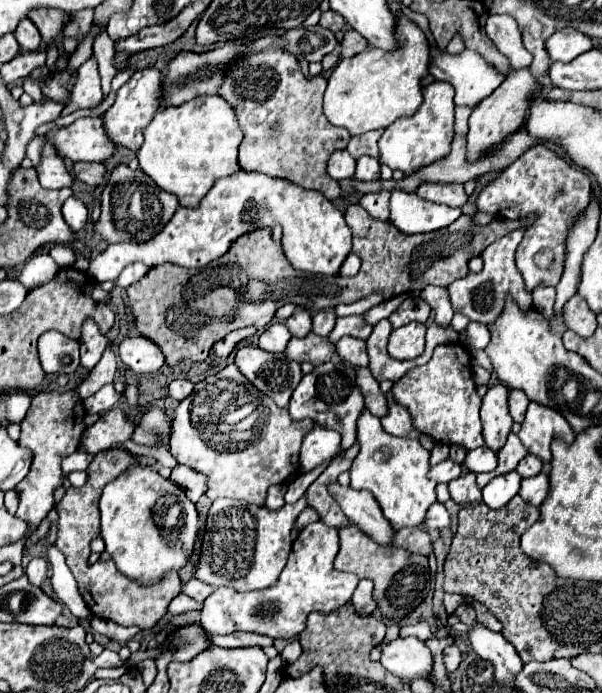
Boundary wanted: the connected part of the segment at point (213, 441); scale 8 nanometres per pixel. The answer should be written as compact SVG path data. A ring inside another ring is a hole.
M230 363L220 373L200 381L192 395L180 401L174 409L170 449L178 463L208 477L206 497L210 501L230 497L262 507L266 503L268 487L286 485L294 475L298 475L300 443L312 429L312 423L312 419L292 421L286 409L278 407L270 397L260 393L238 371L238 367ZM244 403L252 403L254 411L238 423L226 423L224 417Z

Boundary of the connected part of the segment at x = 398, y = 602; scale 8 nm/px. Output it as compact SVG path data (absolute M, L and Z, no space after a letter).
M354 525L338 527L338 535L340 535L340 551L334 559L334 569L356 573L360 579L370 579L374 583L372 595L376 599L376 607L382 613L386 625L400 623L426 599L432 581L426 557L408 553L404 549L380 547Z

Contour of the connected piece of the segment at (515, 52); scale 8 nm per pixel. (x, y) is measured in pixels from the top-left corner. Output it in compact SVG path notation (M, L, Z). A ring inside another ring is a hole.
M490 15L486 23L486 33L494 41L494 45L510 59L512 69L530 65L532 55L528 55L528 51L524 49L518 25L510 15Z

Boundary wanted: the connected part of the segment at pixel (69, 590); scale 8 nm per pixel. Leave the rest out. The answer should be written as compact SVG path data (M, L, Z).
M54 545L48 549L48 561L50 561L50 569L52 569L50 583L54 587L54 595L64 605L68 605L68 609L72 611L74 617L78 617L78 619L88 617L90 609L88 609L88 605L84 603L84 599L78 591L76 579L74 579L72 571L68 569L68 565L64 563L64 555Z

